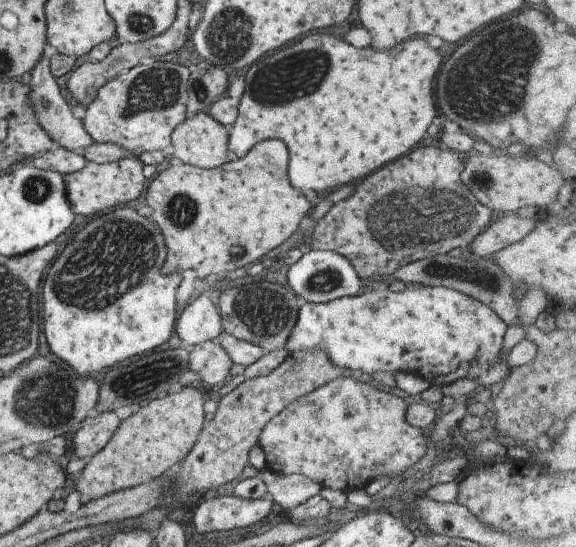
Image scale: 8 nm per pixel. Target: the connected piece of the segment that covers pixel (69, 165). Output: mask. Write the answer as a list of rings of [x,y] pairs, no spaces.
[[[58,148],[54,151],[50,149],[39,153],[33,159],[32,167],[41,170],[51,170],[60,173],[62,176],[68,173],[76,172],[86,164],[86,159],[81,153],[73,153],[72,151]]]

